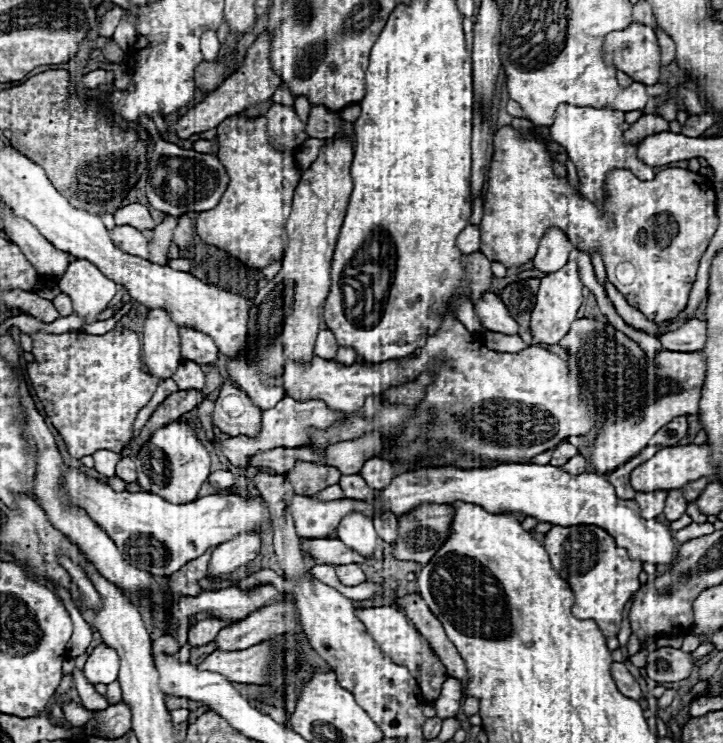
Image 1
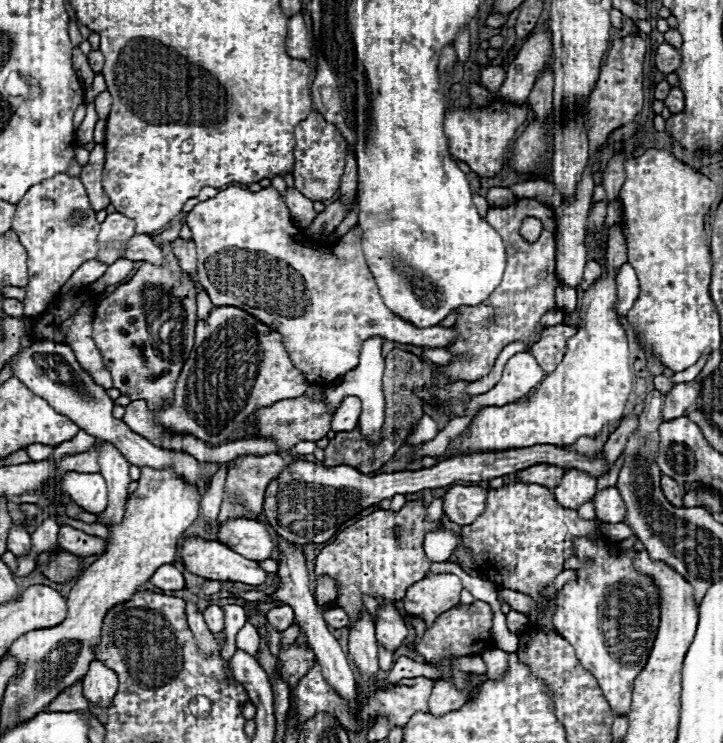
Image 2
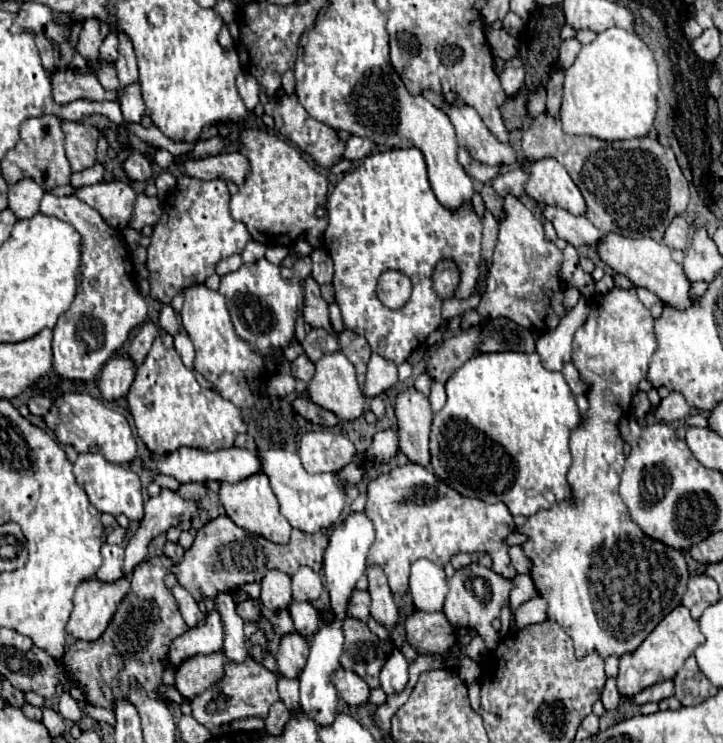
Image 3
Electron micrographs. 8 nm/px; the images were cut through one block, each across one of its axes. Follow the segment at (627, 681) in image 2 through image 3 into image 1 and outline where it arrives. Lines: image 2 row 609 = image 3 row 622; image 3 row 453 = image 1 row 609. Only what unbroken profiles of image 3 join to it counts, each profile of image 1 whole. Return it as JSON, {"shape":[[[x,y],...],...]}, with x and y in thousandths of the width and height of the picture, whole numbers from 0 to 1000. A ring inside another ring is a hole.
{"shape":[[[797,705],[786,711],[763,708],[752,721],[752,738],[761,746],[766,767],[794,794],[797,810],[791,826],[802,834],[822,834],[835,856],[852,856],[863,813],[885,791],[882,773],[888,770],[888,759],[871,754],[866,740],[855,738],[838,713],[819,705]]]}

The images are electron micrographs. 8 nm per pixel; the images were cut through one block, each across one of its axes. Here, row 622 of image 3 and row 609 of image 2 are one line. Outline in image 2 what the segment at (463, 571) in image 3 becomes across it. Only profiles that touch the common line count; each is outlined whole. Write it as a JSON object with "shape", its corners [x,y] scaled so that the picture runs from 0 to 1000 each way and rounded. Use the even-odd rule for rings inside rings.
{"shape":[[[672,810],[656,813],[636,813],[614,826],[609,826],[600,840],[584,853],[581,864],[575,867],[575,878],[584,880],[592,891],[611,891],[614,886],[625,883],[661,883],[683,869],[680,864],[680,818]]]}

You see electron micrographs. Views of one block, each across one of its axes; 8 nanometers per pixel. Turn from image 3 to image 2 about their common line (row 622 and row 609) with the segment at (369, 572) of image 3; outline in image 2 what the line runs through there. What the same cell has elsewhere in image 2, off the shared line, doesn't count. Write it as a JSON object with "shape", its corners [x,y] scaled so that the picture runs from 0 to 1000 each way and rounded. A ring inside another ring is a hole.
{"shape":[[[531,813],[523,821],[523,834],[520,834],[520,859],[523,864],[537,872],[548,875],[559,859],[564,856],[564,845],[553,829],[553,824],[542,813]]]}

